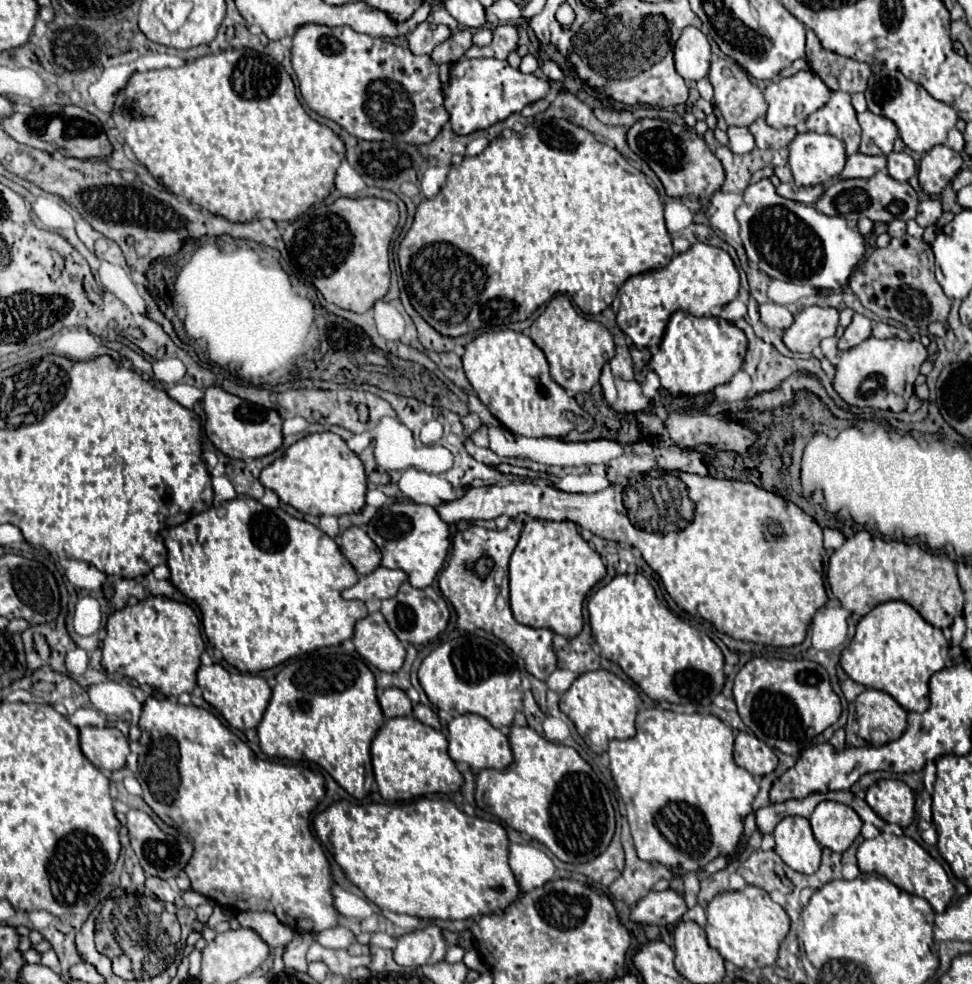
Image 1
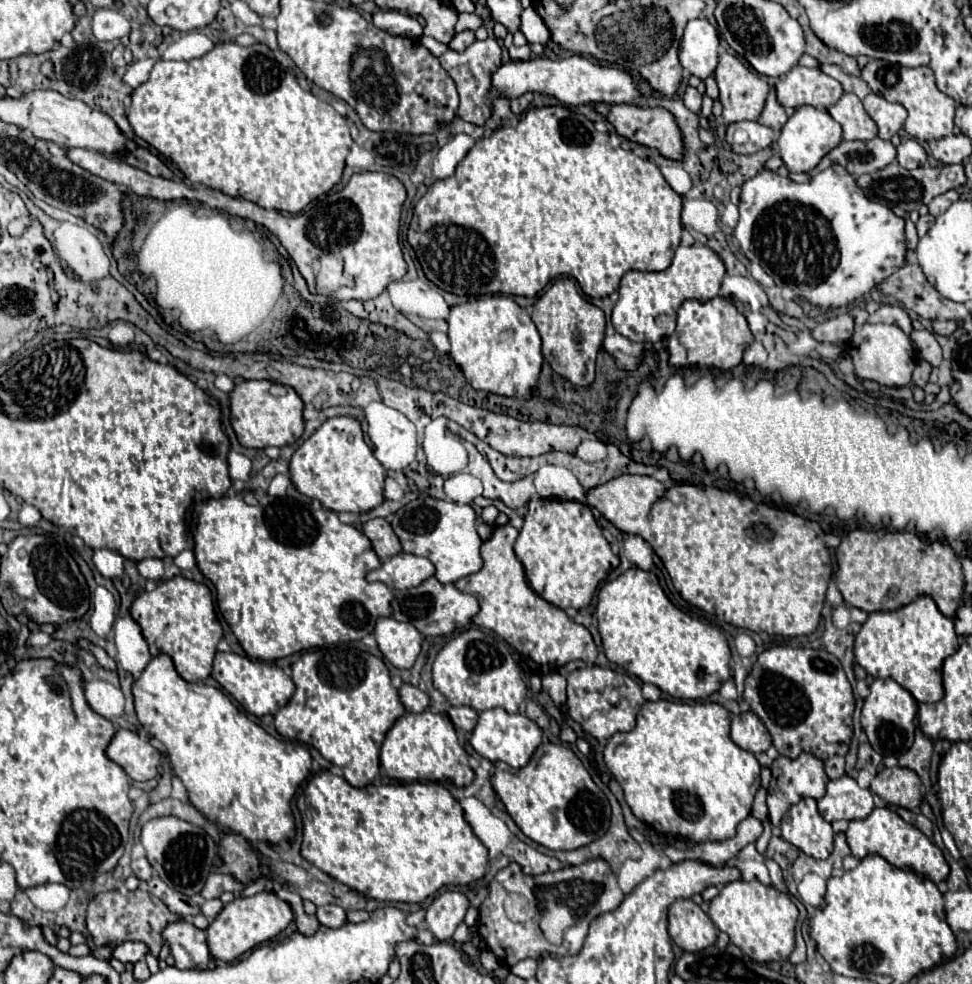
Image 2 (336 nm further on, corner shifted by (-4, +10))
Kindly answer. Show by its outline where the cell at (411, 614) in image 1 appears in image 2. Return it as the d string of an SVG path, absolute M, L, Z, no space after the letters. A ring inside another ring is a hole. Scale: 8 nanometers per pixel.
M436 577L426 579L418 587L396 591L394 601L392 601L392 609L394 609L396 621L404 621L404 623L414 625L426 637L448 635L454 629L466 627L472 621L472 617L480 611L476 597L458 591L454 585L444 585Z

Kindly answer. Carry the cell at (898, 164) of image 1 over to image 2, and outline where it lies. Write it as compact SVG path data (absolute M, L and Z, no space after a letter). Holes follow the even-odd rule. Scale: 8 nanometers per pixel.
M908 139L908 141L902 141L898 145L898 163L900 163L900 167L916 169L916 167L926 165L926 161L928 161L926 151L916 139Z

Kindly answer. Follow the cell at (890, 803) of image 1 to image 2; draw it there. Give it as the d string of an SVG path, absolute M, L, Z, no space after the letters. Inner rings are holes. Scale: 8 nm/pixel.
M892 767L878 771L874 781L870 783L870 791L882 797L886 803L914 811L922 801L920 785L920 777L912 769Z

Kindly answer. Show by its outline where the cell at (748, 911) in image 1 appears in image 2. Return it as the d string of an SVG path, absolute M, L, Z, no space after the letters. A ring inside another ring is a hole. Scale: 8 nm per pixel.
M732 881L710 901L710 919L728 933L730 943L740 947L756 963L786 961L794 949L794 925L798 909L790 897L772 885L760 881Z

